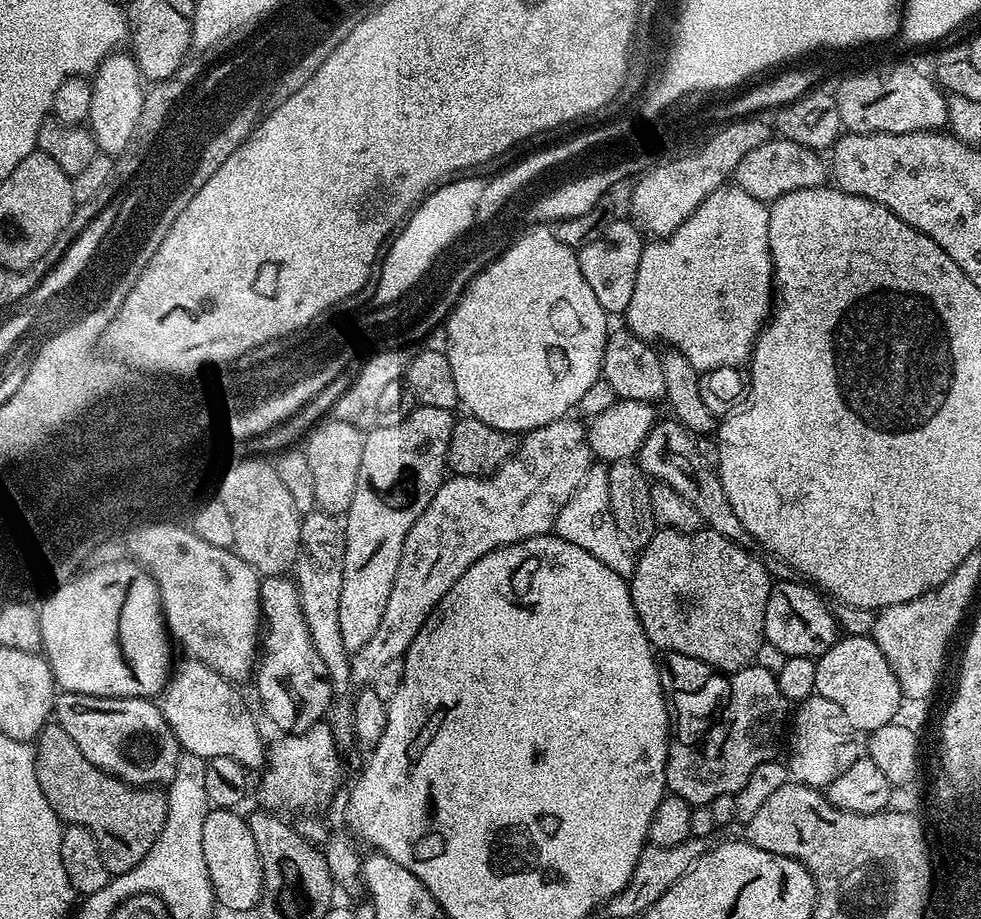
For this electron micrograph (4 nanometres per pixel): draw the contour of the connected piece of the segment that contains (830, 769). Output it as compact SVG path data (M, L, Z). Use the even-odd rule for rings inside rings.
M813 694L810 699L801 701L797 705L797 712L792 716L790 724L790 746L788 748L788 760L786 759L786 767L793 781L804 784L809 788L817 790L825 789L828 784L834 781L854 764L856 760L861 759L866 744L865 735L858 731L850 722L846 720L845 714L834 702L828 698Z

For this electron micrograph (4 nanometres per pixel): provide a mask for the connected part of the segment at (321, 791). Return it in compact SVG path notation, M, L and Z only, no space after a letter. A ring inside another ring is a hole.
M319 722L313 725L307 732L298 732L295 734L284 734L279 737L281 740L271 741L270 747L266 752L266 767L263 769L264 781L260 784L260 796L264 799L263 807L268 810L284 810L280 808L308 808L311 804L324 804L336 792L336 787L340 784L340 752L336 733L327 723Z

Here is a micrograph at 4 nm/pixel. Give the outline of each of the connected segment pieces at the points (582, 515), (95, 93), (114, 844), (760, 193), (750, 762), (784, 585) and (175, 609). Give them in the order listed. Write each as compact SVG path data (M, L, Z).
M593 463L586 478L574 490L572 497L562 506L556 519L555 535L566 542L574 542L574 546L582 546L586 554L594 554L602 566L610 566L614 574L625 578L631 577L634 567L634 556L621 540L618 530L614 526L614 518L610 510L610 492L608 486L608 469L603 463Z
M117 50L97 66L91 82L92 97L87 123L96 140L97 149L104 154L115 154L120 149L120 144L128 141L128 132L132 132L136 116L140 116L140 89L144 87L145 81L141 77L135 56L127 51Z
M55 722L44 725L34 747L38 786L42 786L42 794L46 794L46 802L50 802L58 819L65 825L85 827L94 836L101 860L112 876L134 870L150 854L150 846L158 842L158 834L166 826L167 795L159 787L127 784L106 774Z
M773 138L762 146L750 150L746 158L738 162L734 173L734 184L756 200L771 202L782 198L782 194L790 194L790 190L821 187L826 180L826 164L820 159L822 159L821 153L814 152L806 146L798 146L798 142Z
M666 651L659 653L656 669L670 705L672 725L664 783L671 795L680 796L693 806L707 806L722 794L735 796L746 784L746 778L750 778L750 774L762 766L762 762L777 759L776 747L780 744L780 735L784 736L786 732L790 704L784 699L782 690L778 690L773 673L767 672L765 668L749 666L725 674L712 669L698 658Z
M777 579L766 598L765 641L778 646L778 650L782 650L786 658L790 656L819 658L823 652L830 650L830 646L838 639L836 617L830 604L828 608L827 602L829 603L815 587L799 579Z
M163 523L137 527L134 554L136 563L152 573L175 643L184 644L191 659L201 660L230 681L249 679L258 660L258 629L262 624L258 574L231 548L202 542L188 526Z

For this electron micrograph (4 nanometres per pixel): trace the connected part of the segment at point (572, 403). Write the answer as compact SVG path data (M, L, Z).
M536 226L531 230L533 232L526 233L521 240L516 240L513 244L509 243L492 263L476 273L455 308L446 317L446 325L448 324L446 355L450 362L450 370L454 370L454 386L458 386L460 404L468 407L467 411L482 422L513 434L527 434L555 420L563 420L571 413L568 411L573 411L577 407L586 390L590 389L596 380L601 379L600 363L604 357L604 347L610 331L609 313L602 310L598 298L594 298L594 290L590 290L586 278L582 278L579 255L562 242L558 242L558 238L554 238L551 227Z

